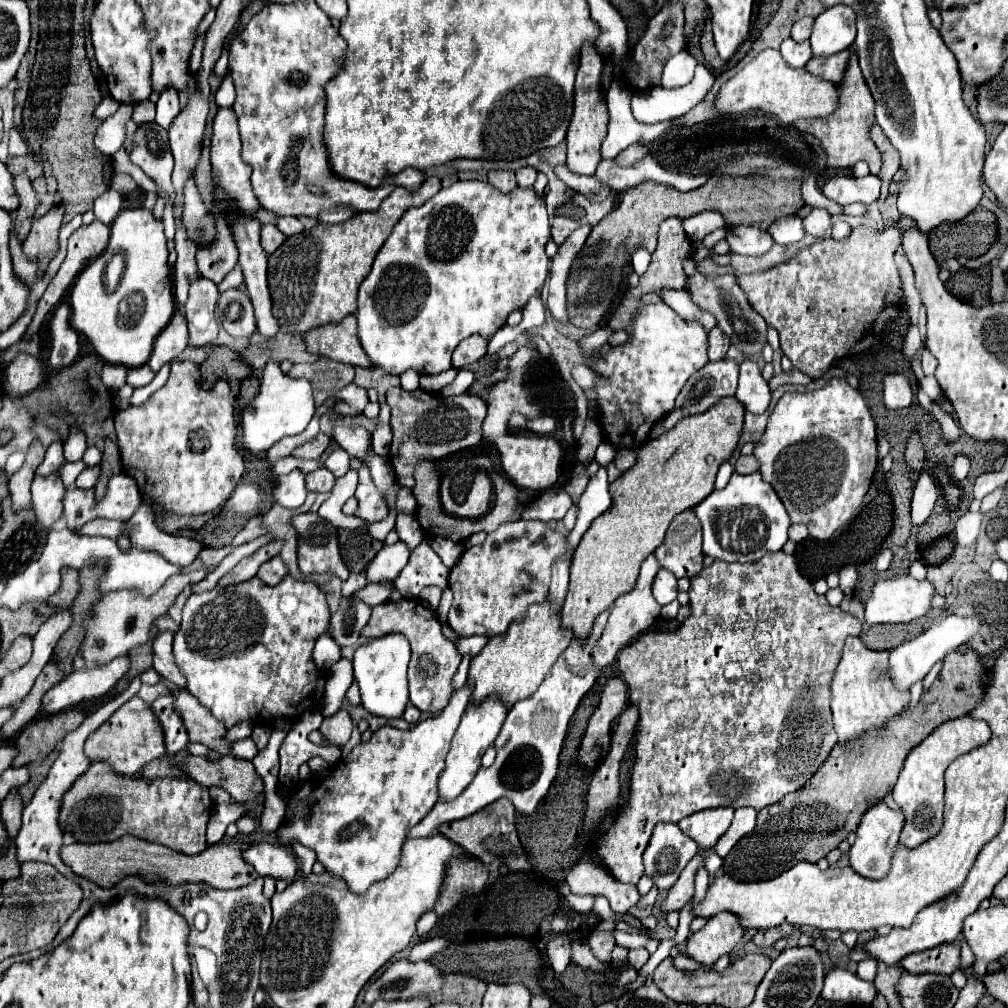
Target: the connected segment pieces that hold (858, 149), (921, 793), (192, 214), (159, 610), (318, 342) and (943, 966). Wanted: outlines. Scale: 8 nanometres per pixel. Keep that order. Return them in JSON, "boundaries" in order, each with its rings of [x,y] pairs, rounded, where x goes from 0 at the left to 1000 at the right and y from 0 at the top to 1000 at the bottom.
{"boundaries":[[[[844,56],[840,71],[838,71],[838,79],[830,87],[832,87],[832,107],[824,115],[811,117],[811,119],[791,119],[791,121],[787,121],[787,125],[793,131],[807,133],[814,141],[814,147],[820,153],[822,167],[838,167],[838,165],[842,167],[848,161],[858,159],[864,167],[864,173],[870,174],[872,167],[874,167],[874,153],[862,135],[862,125],[868,121],[868,115],[866,115],[868,101],[866,101],[866,95],[858,83],[858,77],[852,69],[848,56]]],[[[955,710],[955,712],[947,712],[947,714],[934,718],[924,730],[920,730],[912,740],[908,740],[904,744],[904,748],[898,754],[898,760],[892,768],[892,774],[886,782],[886,794],[890,796],[894,806],[898,808],[898,819],[894,825],[896,839],[910,841],[912,837],[920,835],[922,831],[926,831],[934,823],[936,800],[938,800],[936,768],[938,768],[939,760],[947,752],[959,748],[961,744],[979,738],[981,732],[983,732],[983,724],[975,714]]],[[[188,173],[188,179],[182,187],[182,202],[186,206],[186,216],[180,216],[184,222],[184,228],[188,230],[188,238],[191,238],[195,244],[205,244],[213,236],[213,218],[211,210],[201,202],[191,173]]],[[[197,563],[191,567],[172,569],[152,591],[140,591],[138,587],[108,587],[104,589],[92,603],[92,611],[84,615],[84,633],[82,633],[82,659],[106,659],[112,653],[128,649],[134,641],[140,641],[148,633],[148,623],[154,613],[166,609],[166,605],[174,599],[176,591],[184,581],[195,579],[205,571],[205,563]]],[[[342,313],[336,321],[316,323],[301,331],[301,337],[305,341],[305,347],[311,351],[318,351],[348,363],[370,365],[370,361],[366,361],[366,353],[362,353],[362,347],[354,337],[352,313]]],[[[934,937],[930,940],[924,940],[922,944],[910,944],[906,948],[900,948],[894,954],[894,960],[906,966],[926,964],[943,968],[949,962],[963,966],[963,960],[953,958],[953,940],[949,937]]]]}

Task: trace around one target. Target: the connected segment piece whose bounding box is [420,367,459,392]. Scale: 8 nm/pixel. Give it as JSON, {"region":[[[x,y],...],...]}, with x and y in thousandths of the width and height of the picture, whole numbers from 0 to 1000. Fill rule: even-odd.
{"region":[[[448,364],[444,368],[438,369],[435,372],[418,372],[417,385],[424,389],[434,389],[442,381],[447,380],[455,366]]]}

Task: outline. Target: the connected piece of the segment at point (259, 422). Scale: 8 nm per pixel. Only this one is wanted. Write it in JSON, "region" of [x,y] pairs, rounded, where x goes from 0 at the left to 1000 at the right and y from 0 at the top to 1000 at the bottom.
{"region":[[[267,357],[267,361],[261,367],[257,393],[249,399],[249,403],[241,409],[239,415],[241,444],[247,448],[263,448],[279,435],[299,431],[309,419],[311,409],[313,409],[313,401],[311,401],[309,381],[305,377],[287,375],[285,371],[279,369],[275,359]]]}

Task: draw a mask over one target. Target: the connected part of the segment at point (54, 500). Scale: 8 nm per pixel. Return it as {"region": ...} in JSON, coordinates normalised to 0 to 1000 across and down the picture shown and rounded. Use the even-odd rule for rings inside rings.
{"region":[[[59,466],[49,472],[37,470],[33,474],[31,490],[33,490],[33,504],[35,504],[39,520],[43,524],[51,524],[51,520],[57,518],[63,508],[61,496],[64,492],[64,482],[61,480]]]}

